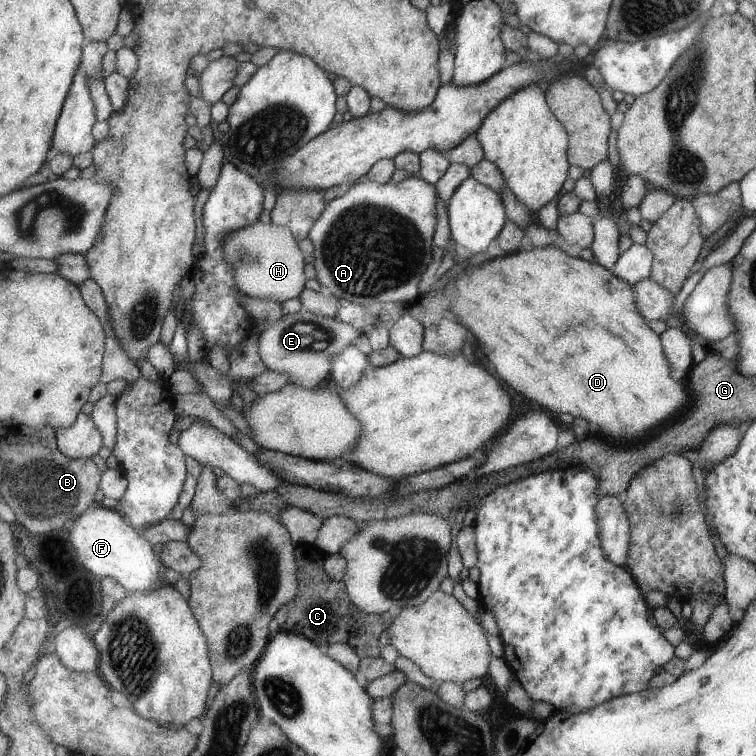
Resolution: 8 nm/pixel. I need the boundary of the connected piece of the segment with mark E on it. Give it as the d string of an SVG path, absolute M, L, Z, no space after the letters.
M300 309L284 315L259 334L258 352L269 370L288 374L290 383L314 391L331 372L332 358L353 345L359 334L351 324Z

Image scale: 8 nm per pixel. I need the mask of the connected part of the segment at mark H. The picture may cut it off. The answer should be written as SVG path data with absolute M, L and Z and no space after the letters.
M256 221L252 226L228 232L222 250L226 262L230 262L234 268L236 288L243 295L282 303L290 298L299 297L305 289L304 283L307 278L304 254L288 226Z

